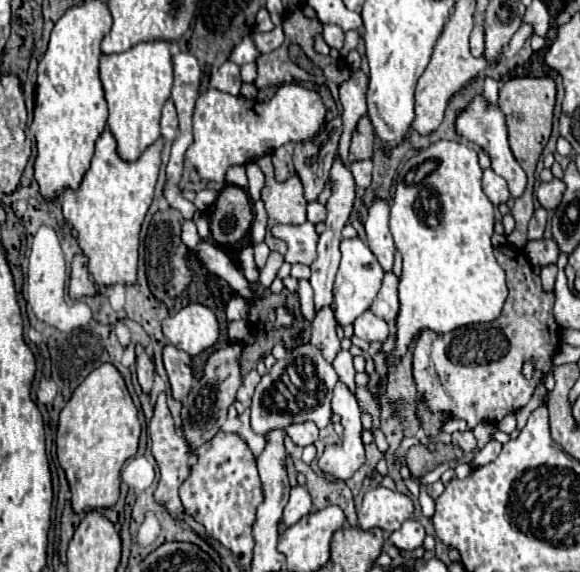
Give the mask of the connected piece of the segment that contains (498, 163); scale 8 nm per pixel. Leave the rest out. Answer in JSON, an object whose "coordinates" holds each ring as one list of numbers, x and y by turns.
{"coordinates":[[476,97,472,101,472,105,456,119,456,131,466,139,466,141,472,141,476,143,478,147,482,147,488,155,490,155,490,161,492,161,492,169,504,177,508,181,508,189,510,189,510,195,512,199,518,199,524,189,526,189,526,173,522,171,522,167,518,165,518,161,514,159,512,151,510,151,510,145,508,145,508,137,506,137,506,123,504,123,504,115,498,107,490,107,484,97]]}

